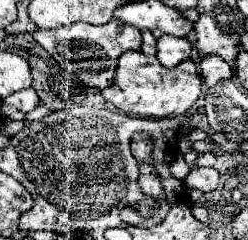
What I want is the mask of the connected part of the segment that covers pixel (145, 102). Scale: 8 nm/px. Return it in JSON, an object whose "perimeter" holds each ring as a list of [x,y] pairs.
{"perimeter":[[[127,51],[119,57],[119,67],[115,71],[111,87],[103,89],[101,95],[131,117],[169,117],[183,115],[201,95],[201,75],[191,59],[185,59],[173,69],[165,69],[157,57],[147,57],[141,51]]]}

